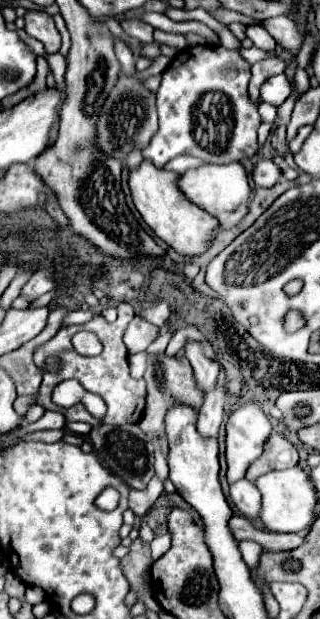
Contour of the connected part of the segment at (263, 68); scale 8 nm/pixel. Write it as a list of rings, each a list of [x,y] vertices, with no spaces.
[[[270,57],[263,60],[263,62],[253,64],[253,68],[251,68],[253,76],[251,76],[251,82],[249,82],[249,98],[251,98],[251,102],[257,102],[259,100],[259,86],[267,78],[283,73],[285,70],[285,63],[278,57]]]

